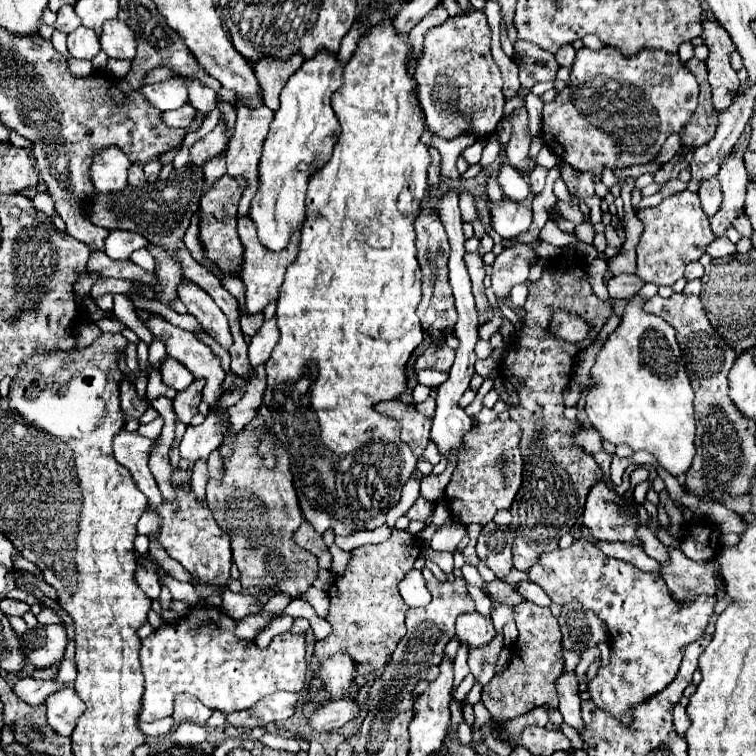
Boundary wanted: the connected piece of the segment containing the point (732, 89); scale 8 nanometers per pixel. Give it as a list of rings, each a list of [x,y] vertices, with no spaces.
[[[703,17],[703,45],[709,49],[707,57],[707,71],[709,71],[709,85],[713,89],[713,105],[717,111],[729,107],[735,101],[739,89],[739,77],[729,63],[729,55],[735,51],[729,33],[713,19]]]

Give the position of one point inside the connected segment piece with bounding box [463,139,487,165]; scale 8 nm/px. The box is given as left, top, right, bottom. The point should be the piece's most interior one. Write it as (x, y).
(472, 154)

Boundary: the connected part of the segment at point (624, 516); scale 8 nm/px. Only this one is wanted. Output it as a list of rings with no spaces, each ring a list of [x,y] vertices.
[[[597,481],[587,495],[587,503],[585,503],[585,527],[591,529],[595,539],[603,539],[603,541],[631,541],[631,535],[635,535],[635,511],[637,511],[637,503],[629,501],[625,503],[625,499],[621,495],[617,495],[613,489],[609,489],[605,485],[605,481]]]

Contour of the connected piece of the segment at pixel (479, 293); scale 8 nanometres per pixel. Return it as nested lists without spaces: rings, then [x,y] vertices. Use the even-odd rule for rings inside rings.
[[[479,251],[475,253],[465,253],[465,263],[467,263],[467,271],[473,283],[473,295],[475,295],[475,303],[479,311],[487,311],[489,303],[487,303],[487,295],[485,295],[485,287],[483,287],[483,279],[485,279],[485,265],[483,265],[483,255]]]

